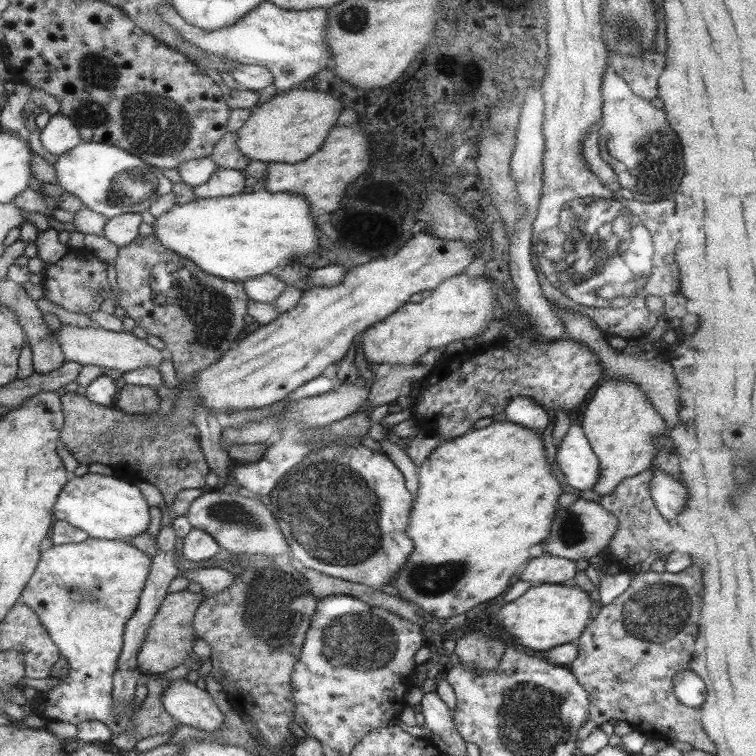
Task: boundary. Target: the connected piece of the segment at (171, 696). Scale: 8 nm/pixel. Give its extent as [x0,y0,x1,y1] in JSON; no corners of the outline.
[161,677,224,732]

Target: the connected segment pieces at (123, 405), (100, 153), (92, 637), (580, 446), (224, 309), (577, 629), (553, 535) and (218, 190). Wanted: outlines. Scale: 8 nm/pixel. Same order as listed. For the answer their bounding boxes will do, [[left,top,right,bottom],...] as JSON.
[[113,384,160,414],[53,141,173,219],[17,537,152,735],[554,425,600,490],[114,235,248,382],[495,583,589,652],[541,499,617,561],[193,168,244,198]]

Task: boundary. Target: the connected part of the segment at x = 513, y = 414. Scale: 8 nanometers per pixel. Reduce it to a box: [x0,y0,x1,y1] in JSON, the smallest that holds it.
[503,396,551,434]

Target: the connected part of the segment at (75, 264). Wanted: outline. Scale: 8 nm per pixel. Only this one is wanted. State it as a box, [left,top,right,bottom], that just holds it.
[41,253,107,314]

